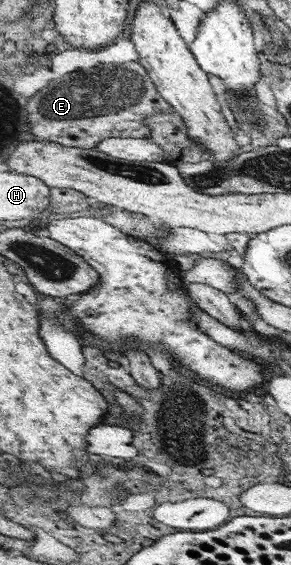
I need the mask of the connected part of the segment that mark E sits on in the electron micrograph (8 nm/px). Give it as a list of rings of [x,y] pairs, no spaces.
[[[119,39],[100,51],[86,49],[66,50],[52,58],[51,70],[60,75],[43,89],[37,91],[30,103],[30,127],[40,141],[50,140],[62,145],[98,148],[108,138],[148,138],[150,128],[144,124],[146,117],[170,113],[173,107],[158,93],[147,71],[139,63],[139,53],[131,39]]]

